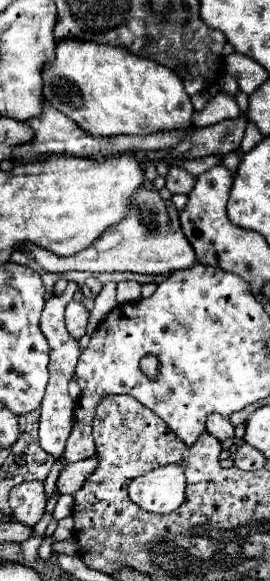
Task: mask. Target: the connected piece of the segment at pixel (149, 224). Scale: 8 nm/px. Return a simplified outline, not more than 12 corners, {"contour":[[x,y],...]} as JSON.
{"contour":[[144,186],[86,250],[24,244],[48,272],[170,274],[196,264],[176,206]]}

